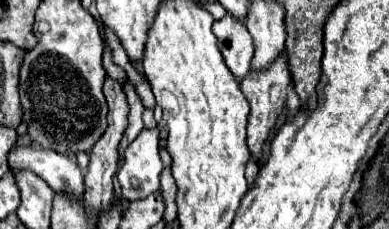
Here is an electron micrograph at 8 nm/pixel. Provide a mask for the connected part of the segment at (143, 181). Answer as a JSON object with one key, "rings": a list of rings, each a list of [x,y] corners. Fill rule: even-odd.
{"rings":[[[158,128],[142,130],[124,152],[124,166],[118,172],[122,194],[128,202],[146,198],[160,188],[162,162],[158,156]]]}

